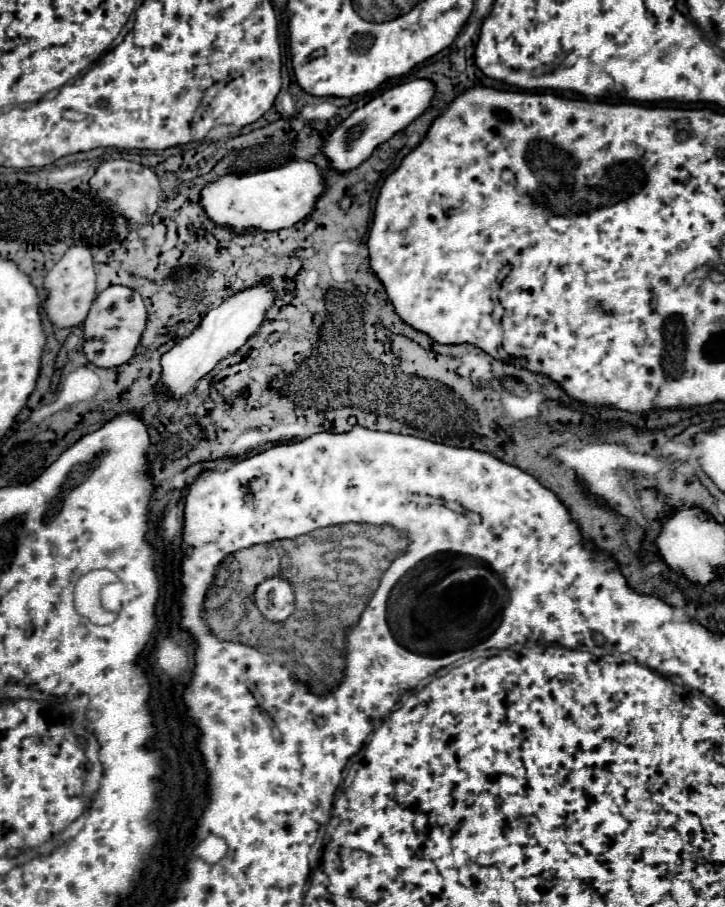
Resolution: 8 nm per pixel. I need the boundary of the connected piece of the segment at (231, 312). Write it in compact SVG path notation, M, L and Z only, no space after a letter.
M263 280L261 286L243 290L239 294L235 294L233 298L225 300L221 306L207 312L203 316L199 328L191 336L177 342L173 346L173 350L161 358L163 376L161 376L157 390L165 392L165 394L173 394L175 398L181 398L187 392L191 392L195 388L197 380L201 380L205 374L209 374L221 358L239 350L247 342L247 338L259 328L259 324L263 322L263 312L273 302L273 290L267 286L267 282L269 280Z

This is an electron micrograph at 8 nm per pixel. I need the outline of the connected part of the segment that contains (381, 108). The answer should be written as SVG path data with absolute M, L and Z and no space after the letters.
M409 80L405 84L399 84L395 88L385 90L383 94L379 94L377 98L367 102L363 108L357 108L347 120L343 120L331 132L329 140L323 146L323 154L329 160L329 168L339 172L339 174L347 174L347 172L355 170L357 166L361 166L373 154L373 150L379 144L387 142L393 134L401 132L417 116L421 116L423 110L429 106L433 94L435 94L433 82L429 82L429 80Z

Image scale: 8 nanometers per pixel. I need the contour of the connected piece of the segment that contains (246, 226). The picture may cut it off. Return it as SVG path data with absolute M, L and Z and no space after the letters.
M295 160L281 168L251 172L251 174L225 174L207 182L199 194L199 206L213 224L229 228L237 234L247 230L275 232L291 228L307 214L311 214L317 196L323 192L323 178L315 164Z

